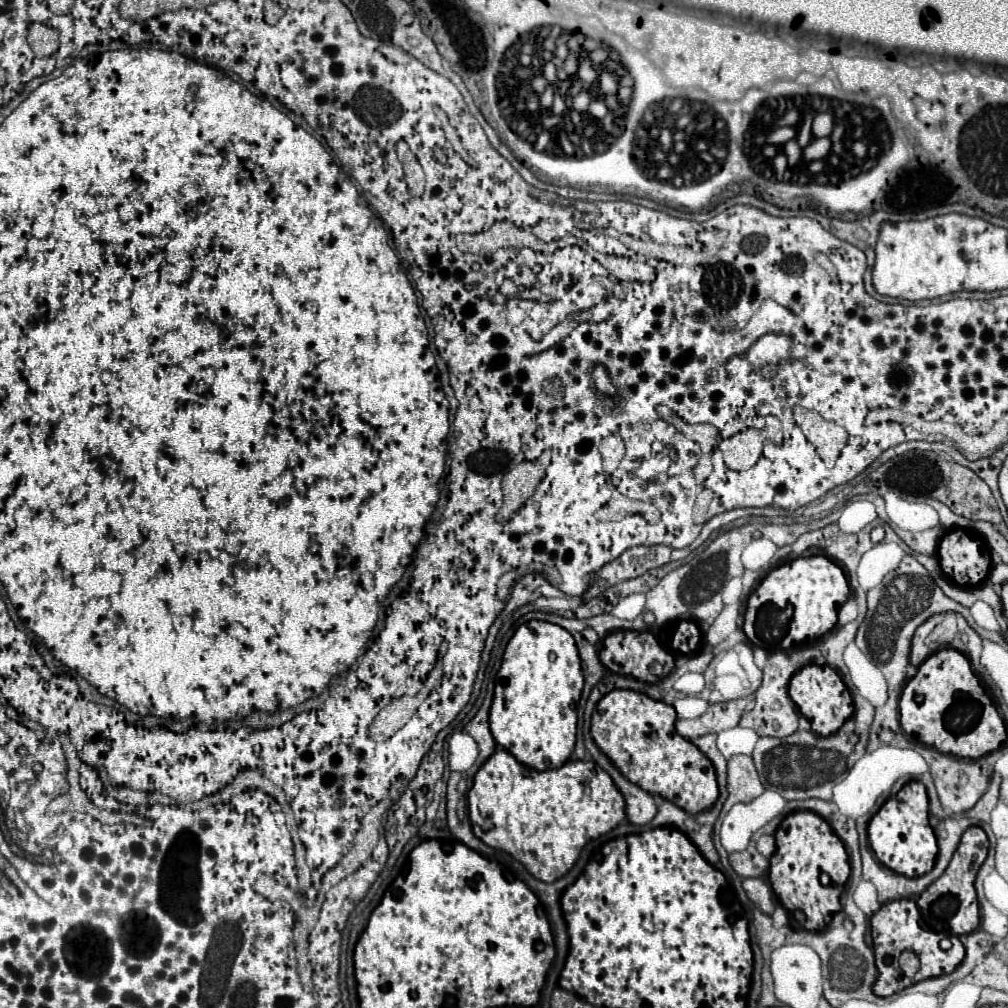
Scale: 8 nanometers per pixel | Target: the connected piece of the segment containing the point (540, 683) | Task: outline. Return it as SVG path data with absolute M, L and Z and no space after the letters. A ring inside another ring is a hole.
M530 620L510 638L496 676L490 706L490 730L506 752L532 770L562 766L576 742L576 706L584 678L574 638L560 626Z

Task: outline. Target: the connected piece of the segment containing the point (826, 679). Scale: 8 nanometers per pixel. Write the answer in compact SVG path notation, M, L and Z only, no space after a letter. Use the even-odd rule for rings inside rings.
M808 664L798 670L790 680L790 698L798 706L800 714L812 724L812 730L820 736L834 734L854 714L854 704L848 688L844 686L836 670L832 670L830 666Z

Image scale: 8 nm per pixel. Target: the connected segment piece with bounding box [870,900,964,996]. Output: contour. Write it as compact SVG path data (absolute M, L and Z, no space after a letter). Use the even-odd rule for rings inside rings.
M894 900L894 902L882 904L882 908L870 916L870 928L872 928L872 946L876 954L876 968L878 968L878 978L872 986L872 992L876 996L892 996L894 992L904 990L906 986L916 984L920 980L950 974L964 960L964 946L956 936L950 936L952 948L942 950L940 940L944 938L944 934L928 932L920 926L920 912L914 900ZM904 950L914 952L920 960L920 968L912 978L906 978L898 964L898 958Z

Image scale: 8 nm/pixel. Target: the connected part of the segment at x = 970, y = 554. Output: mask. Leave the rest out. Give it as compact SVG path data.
M963 529L948 532L938 545L938 560L944 574L958 586L978 586L990 572L990 552L982 552L984 544L978 544L978 540L970 538Z

